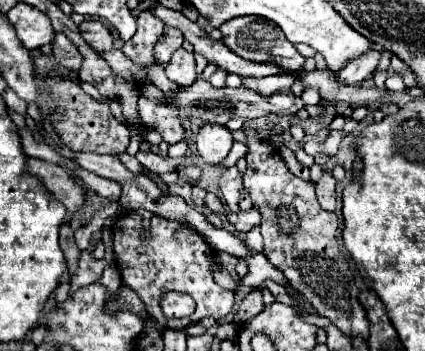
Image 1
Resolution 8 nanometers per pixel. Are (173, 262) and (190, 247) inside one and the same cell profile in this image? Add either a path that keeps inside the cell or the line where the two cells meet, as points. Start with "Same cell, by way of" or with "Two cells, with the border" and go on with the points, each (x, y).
Same cell, by way of (181, 253)

